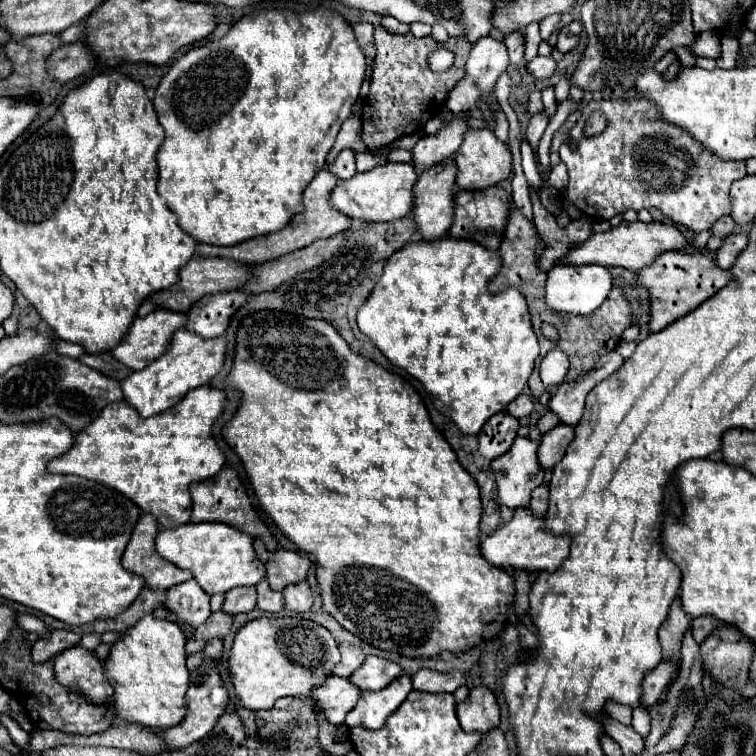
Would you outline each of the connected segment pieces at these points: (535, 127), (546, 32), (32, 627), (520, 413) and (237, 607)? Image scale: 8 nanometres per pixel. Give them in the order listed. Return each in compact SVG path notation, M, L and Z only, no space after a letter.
M542 111L542 113L536 113L536 115L530 117L530 121L528 121L528 129L526 129L526 139L528 139L528 143L530 143L532 147L538 147L542 135L544 135L544 131L546 131L548 121L550 121L550 117L548 117L544 111Z
M546 17L546 19L540 21L540 35L542 35L544 41L548 41L548 37L552 35L552 31L556 29L558 21L560 21L560 17Z
M18 613L18 625L20 625L24 631L36 633L38 637L48 637L48 635L50 635L48 625L46 625L42 619L38 619L36 615L32 615L32 613Z
M516 397L512 403L510 403L510 407L508 407L508 413L510 415L514 415L514 417L526 417L526 415L530 415L532 413L532 409L534 409L534 403L532 403L532 399L530 397Z
M234 587L234 591L226 593L222 611L228 615L246 613L256 607L256 589L254 587Z

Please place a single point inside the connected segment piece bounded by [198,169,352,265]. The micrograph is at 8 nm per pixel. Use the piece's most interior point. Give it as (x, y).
(318, 220)

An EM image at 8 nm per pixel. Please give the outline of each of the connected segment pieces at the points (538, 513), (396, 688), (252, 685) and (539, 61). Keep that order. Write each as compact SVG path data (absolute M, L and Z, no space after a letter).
M542 483L540 487L536 487L532 491L532 499L530 499L528 509L530 509L530 513L534 517L540 517L542 519L546 515L546 507L548 507L548 485Z
M400 675L388 687L380 691L364 691L358 699L358 705L346 717L350 727L364 727L378 731L384 727L386 719L404 703L412 691L412 681L408 675Z
M260 617L244 623L232 643L228 673L236 699L250 711L272 709L282 697L308 697L332 675L340 651L330 631L298 617Z
M538 55L538 57L534 57L534 61L530 61L530 65L526 65L526 69L536 79L550 79L556 73L558 63L556 63L556 59L552 55L548 55L548 57Z

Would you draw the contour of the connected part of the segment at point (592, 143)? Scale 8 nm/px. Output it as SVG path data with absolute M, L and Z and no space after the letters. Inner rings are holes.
M642 99L590 101L582 111L580 121L572 127L570 141L576 145L576 149L572 149L568 143L560 147L560 159L566 163L570 175L562 197L592 219L612 219L616 213L624 213L628 209L640 211L656 207L674 223L684 225L698 235L702 231L710 231L720 217L730 215L730 185L746 175L744 163L726 163L722 159L714 159L710 151L702 151L702 147L698 147L698 143L694 143L694 139L690 139L684 131L658 123L658 115L654 115L650 103L642 103ZM594 111L604 111L608 125L600 135L588 137L584 127Z

